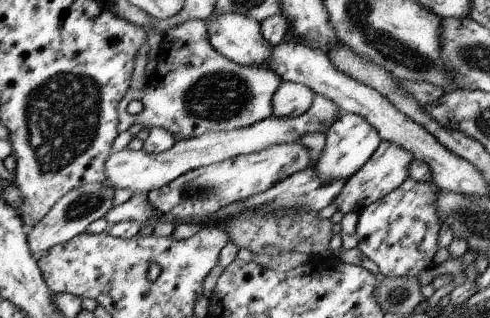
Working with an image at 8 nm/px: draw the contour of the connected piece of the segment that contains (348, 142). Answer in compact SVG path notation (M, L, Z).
M343 113L341 117L337 117L337 121L333 121L333 125L325 131L325 145L321 151L321 157L317 159L317 163L313 165L315 175L323 181L323 183L331 183L331 181L347 181L349 177L353 177L369 159L371 155L377 151L381 143L379 133L359 115L353 113Z

